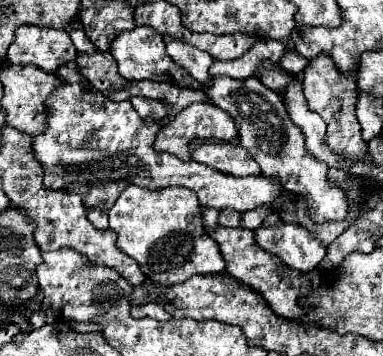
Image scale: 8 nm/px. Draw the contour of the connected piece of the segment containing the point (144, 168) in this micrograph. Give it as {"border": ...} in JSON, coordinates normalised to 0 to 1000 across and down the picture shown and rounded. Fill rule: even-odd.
{"border":[[[201,174],[159,180],[138,208],[164,236],[144,247],[117,287],[117,371],[86,388],[86,427],[117,489],[112,517],[133,534],[211,545],[222,579],[269,590],[295,579],[332,517],[363,517],[389,534],[478,522],[514,545],[525,579],[572,590],[603,584],[619,596],[708,579],[739,551],[744,528],[713,494],[692,500],[687,489],[671,489],[614,500],[509,449],[478,455],[462,438],[405,427],[399,399],[415,354],[379,354],[337,287],[274,281],[211,208]]]}

